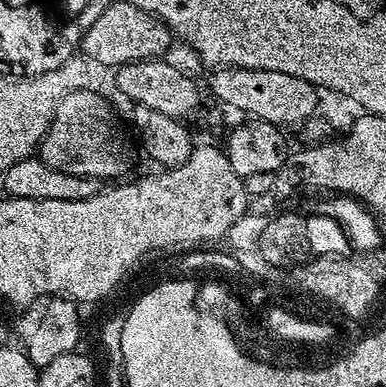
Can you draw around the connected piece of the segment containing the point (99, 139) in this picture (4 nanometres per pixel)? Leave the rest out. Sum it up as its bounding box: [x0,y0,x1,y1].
[37,88,135,181]

